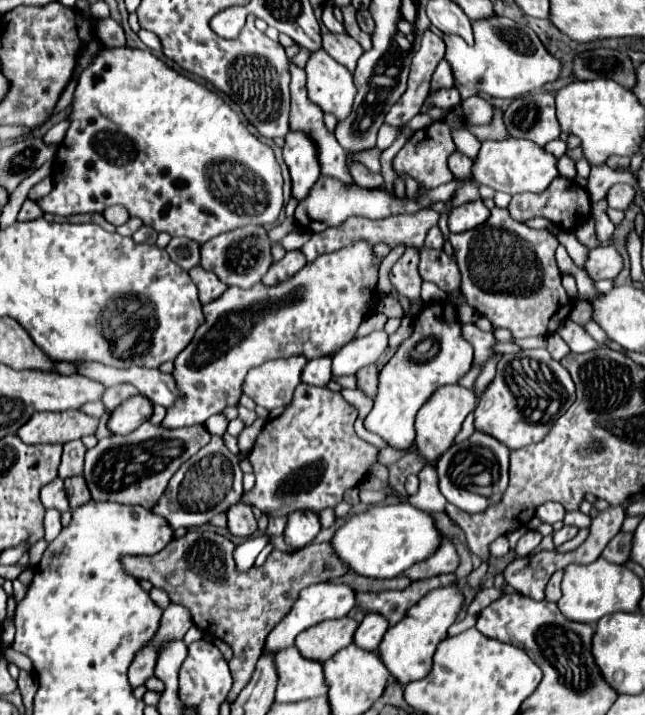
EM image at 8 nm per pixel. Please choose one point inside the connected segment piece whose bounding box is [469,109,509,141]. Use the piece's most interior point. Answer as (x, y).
(495, 130)

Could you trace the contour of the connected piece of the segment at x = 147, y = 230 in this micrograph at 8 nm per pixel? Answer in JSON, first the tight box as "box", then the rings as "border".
{"box":[133,225,157,243],"border":[[[143,225],[139,231],[133,233],[133,239],[137,243],[155,243],[157,241],[157,231],[151,229],[151,227],[147,227],[147,225]]]}

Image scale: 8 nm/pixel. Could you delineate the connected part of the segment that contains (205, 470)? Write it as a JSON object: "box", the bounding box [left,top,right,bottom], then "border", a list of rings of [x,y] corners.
{"box":[151,437,243,529],"border":[[[211,437],[211,441],[195,453],[187,463],[183,463],[167,485],[167,493],[151,509],[155,515],[163,517],[173,529],[177,527],[201,527],[211,521],[213,515],[227,511],[235,505],[243,493],[241,469],[237,457],[223,445],[221,437]]]}

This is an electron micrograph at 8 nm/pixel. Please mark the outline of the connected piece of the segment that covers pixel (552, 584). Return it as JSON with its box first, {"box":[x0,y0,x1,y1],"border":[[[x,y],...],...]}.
{"box":[545,571,563,601],"border":[[[555,571],[553,577],[549,579],[547,589],[545,589],[545,599],[547,601],[559,601],[559,597],[561,597],[561,589],[559,589],[561,577],[563,577],[563,571]]]}

